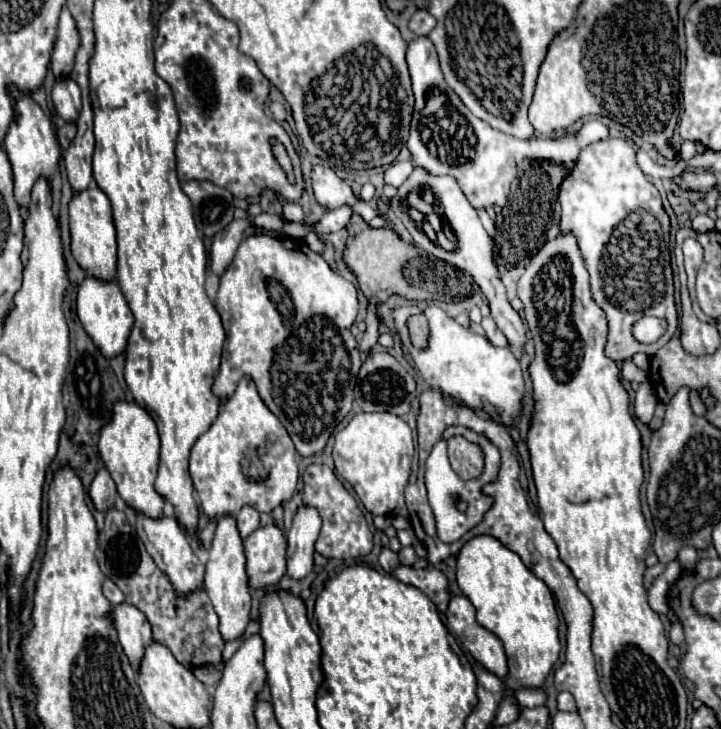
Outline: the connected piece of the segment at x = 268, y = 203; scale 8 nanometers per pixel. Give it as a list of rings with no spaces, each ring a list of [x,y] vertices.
[[[262,189],[262,197],[260,197],[260,207],[266,213],[276,213],[282,215],[282,203],[278,199],[278,195],[270,189]]]

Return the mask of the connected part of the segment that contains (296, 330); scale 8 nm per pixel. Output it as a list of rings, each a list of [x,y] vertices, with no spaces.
[[[252,235],[240,243],[232,263],[220,277],[216,309],[226,331],[222,363],[214,381],[216,397],[232,395],[240,377],[250,375],[262,401],[288,429],[296,451],[304,457],[322,453],[334,427],[352,409],[352,391],[362,365],[358,343],[350,331],[358,313],[356,287],[334,273],[322,255],[308,249],[302,239]]]

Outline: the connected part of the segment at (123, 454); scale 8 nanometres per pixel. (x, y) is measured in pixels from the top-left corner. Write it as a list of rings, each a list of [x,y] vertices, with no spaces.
[[[116,401],[112,407],[110,423],[100,429],[98,453],[110,471],[114,483],[118,485],[120,497],[126,505],[146,517],[162,517],[164,515],[164,499],[154,491],[154,479],[158,471],[158,451],[160,451],[160,437],[158,427],[150,413],[140,407],[138,403],[130,401]]]

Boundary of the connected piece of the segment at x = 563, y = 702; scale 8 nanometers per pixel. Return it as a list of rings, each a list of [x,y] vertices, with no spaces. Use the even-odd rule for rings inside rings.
[[[568,691],[558,693],[558,709],[560,711],[576,711],[576,703],[574,703],[572,693],[568,693]]]

